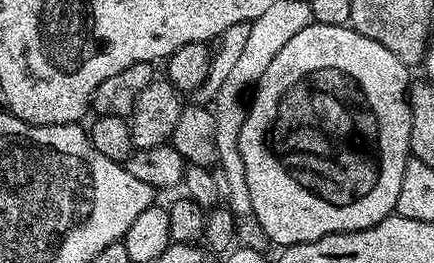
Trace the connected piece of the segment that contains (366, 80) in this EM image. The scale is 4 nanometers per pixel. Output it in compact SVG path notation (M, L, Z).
M314 22L306 26L306 30L294 34L294 38L290 38L290 42L286 42L286 46L278 50L274 62L266 66L266 74L262 74L262 78L254 85L247 105L248 113L242 122L242 134L238 134L238 150L242 154L242 166L246 166L246 187L250 189L250 202L254 205L254 214L265 237L271 243L273 240L279 246L305 244L330 234L366 230L395 213L398 190L402 190L402 174L410 159L412 119L408 109L408 72L406 65L394 58L394 54L390 54L386 46L378 46L378 42L358 34L351 26L322 26Z

